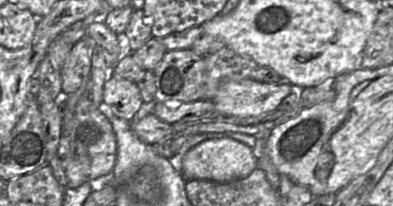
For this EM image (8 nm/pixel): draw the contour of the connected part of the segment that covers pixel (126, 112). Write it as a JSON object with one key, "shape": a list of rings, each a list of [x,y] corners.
{"shape":[[[110,74],[104,83],[103,102],[119,118],[132,121],[143,104],[137,83]]]}

